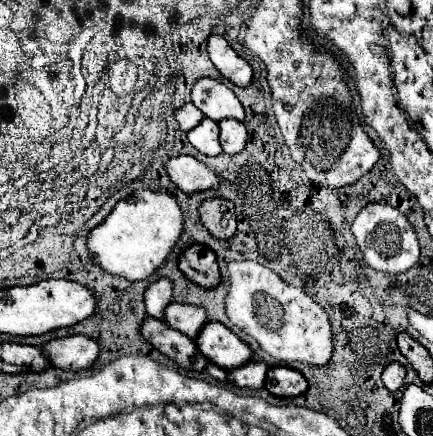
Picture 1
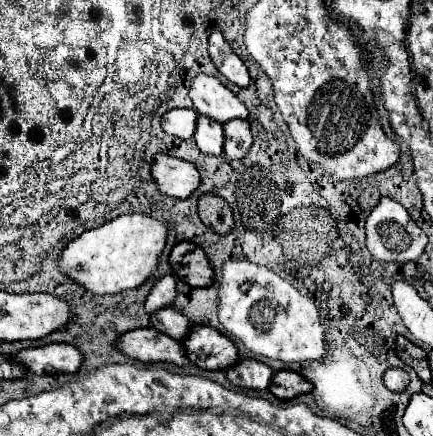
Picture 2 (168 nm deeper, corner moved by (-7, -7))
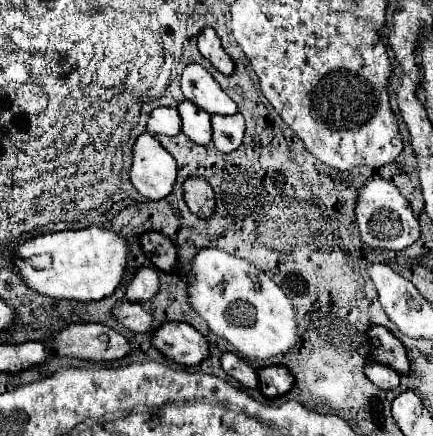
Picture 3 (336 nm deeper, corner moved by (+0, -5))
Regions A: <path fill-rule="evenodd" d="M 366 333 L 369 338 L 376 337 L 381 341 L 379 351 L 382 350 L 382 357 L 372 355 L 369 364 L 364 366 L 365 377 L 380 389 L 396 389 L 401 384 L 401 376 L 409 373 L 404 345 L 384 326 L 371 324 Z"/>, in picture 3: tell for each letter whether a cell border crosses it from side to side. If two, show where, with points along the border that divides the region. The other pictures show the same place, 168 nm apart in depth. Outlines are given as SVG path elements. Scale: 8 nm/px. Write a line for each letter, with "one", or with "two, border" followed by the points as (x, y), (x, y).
A: two, border (371, 360), (391, 366), (401, 375)

